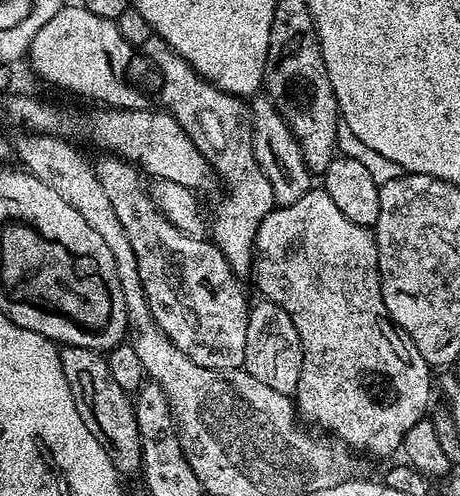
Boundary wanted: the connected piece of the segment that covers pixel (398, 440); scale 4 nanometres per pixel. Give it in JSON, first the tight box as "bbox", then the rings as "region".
{"bbox":[252,190,430,456],"region":[[[311,190],[299,198],[299,202],[291,202],[274,207],[273,211],[267,213],[257,231],[257,242],[255,255],[253,257],[252,279],[257,279],[257,288],[260,295],[266,300],[274,300],[295,322],[297,332],[301,335],[301,348],[305,352],[305,361],[299,374],[297,391],[295,393],[295,407],[302,421],[310,425],[318,424],[318,429],[332,434],[336,439],[348,445],[354,453],[366,452],[369,456],[389,456],[393,451],[400,449],[405,442],[405,435],[411,430],[411,426],[418,424],[426,415],[425,407],[429,404],[429,372],[430,365],[425,363],[423,354],[404,335],[400,328],[394,324],[389,316],[387,306],[383,302],[381,293],[381,276],[377,272],[377,241],[374,233],[369,228],[359,226],[331,202],[331,198],[324,190]]]}

